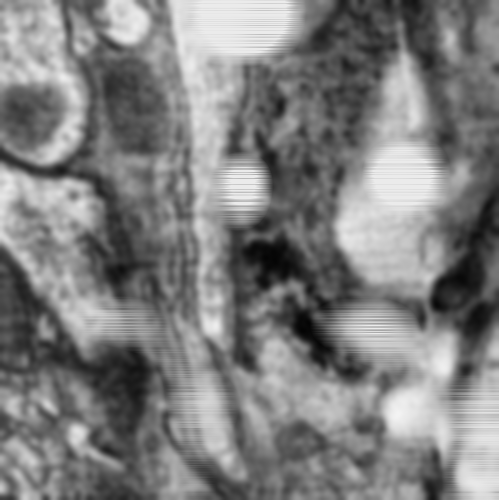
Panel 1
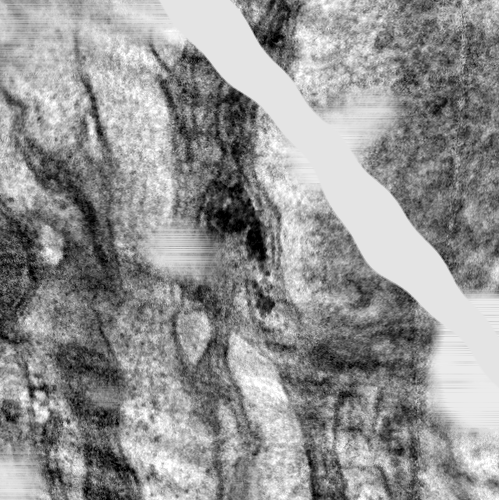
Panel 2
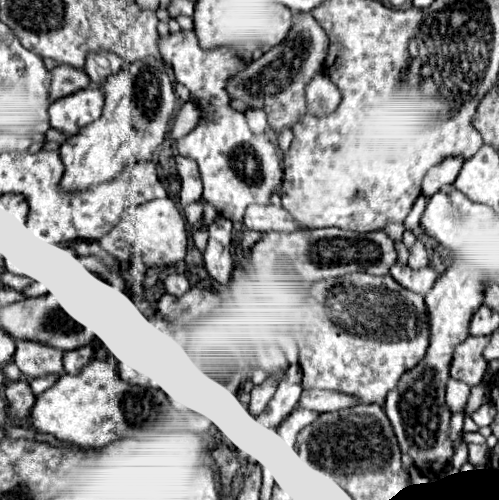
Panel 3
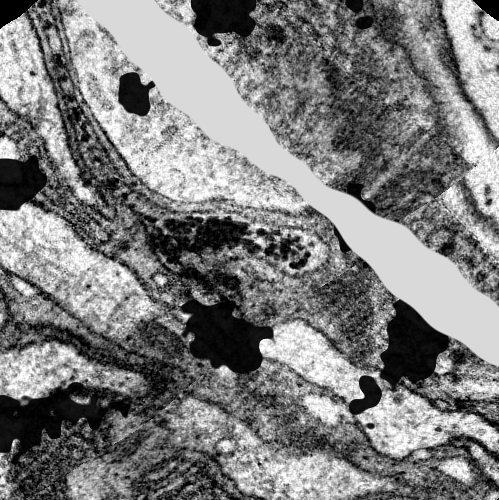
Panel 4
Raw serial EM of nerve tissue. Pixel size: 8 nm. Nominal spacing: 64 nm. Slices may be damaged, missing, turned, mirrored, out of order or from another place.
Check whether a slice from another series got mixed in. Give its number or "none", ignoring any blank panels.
3

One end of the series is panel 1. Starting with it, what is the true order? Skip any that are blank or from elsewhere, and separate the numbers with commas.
1, 4, 2

